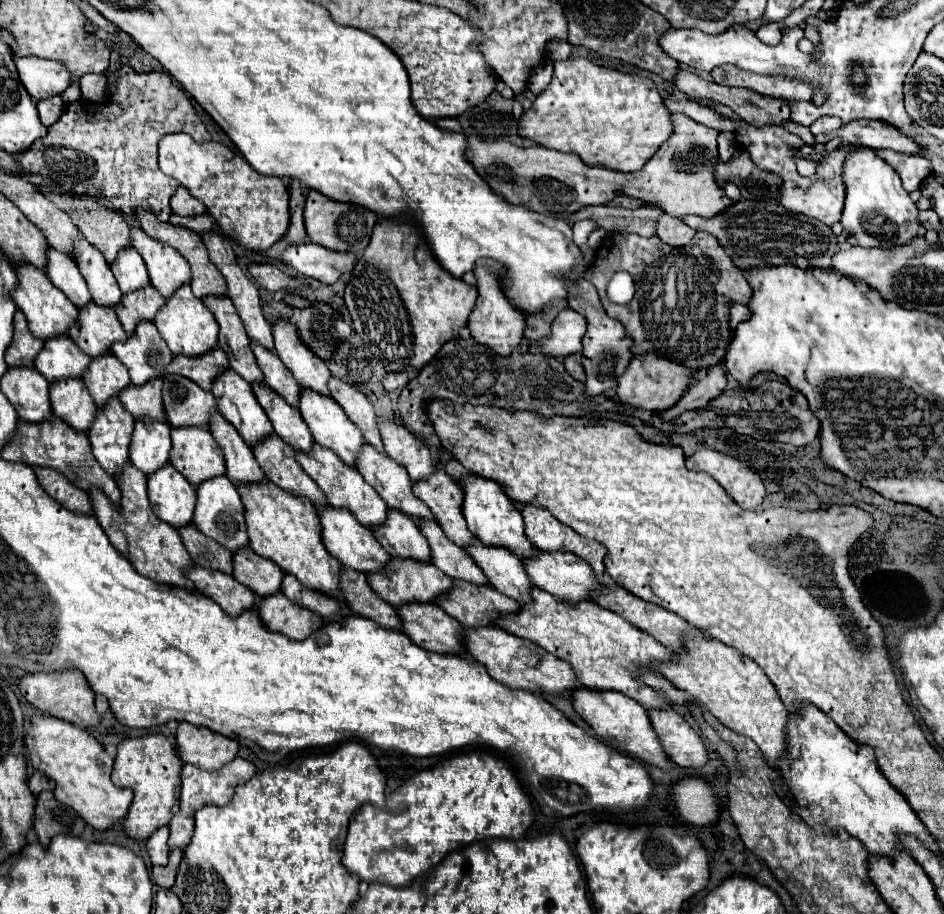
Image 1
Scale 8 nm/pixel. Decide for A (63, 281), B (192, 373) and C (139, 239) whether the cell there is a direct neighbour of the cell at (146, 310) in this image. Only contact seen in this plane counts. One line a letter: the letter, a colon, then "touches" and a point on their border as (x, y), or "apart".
A: apart
B: apart
C: touches (158, 291)

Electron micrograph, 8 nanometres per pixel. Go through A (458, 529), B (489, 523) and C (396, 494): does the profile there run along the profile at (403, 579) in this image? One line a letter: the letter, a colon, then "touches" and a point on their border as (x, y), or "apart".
A: apart
B: apart
C: apart

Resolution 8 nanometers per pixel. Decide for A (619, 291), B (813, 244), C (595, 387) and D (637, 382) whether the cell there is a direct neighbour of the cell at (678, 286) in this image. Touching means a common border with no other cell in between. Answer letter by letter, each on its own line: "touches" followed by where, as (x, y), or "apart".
A: touches (611, 279)
B: touches (711, 235)
C: touches (610, 316)
D: touches (666, 358)

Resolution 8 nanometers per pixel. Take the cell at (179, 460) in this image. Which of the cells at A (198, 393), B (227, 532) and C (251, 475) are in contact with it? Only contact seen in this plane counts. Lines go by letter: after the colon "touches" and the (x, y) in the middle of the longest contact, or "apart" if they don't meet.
A: touches (191, 426)
B: touches (210, 478)
C: touches (220, 449)

